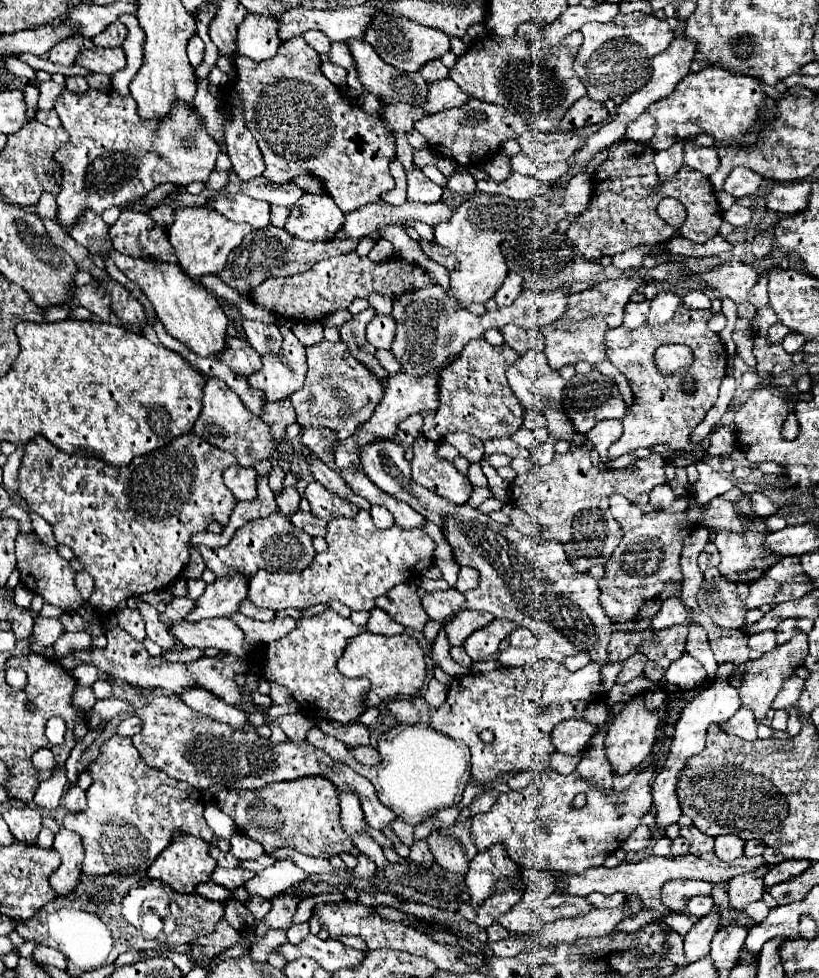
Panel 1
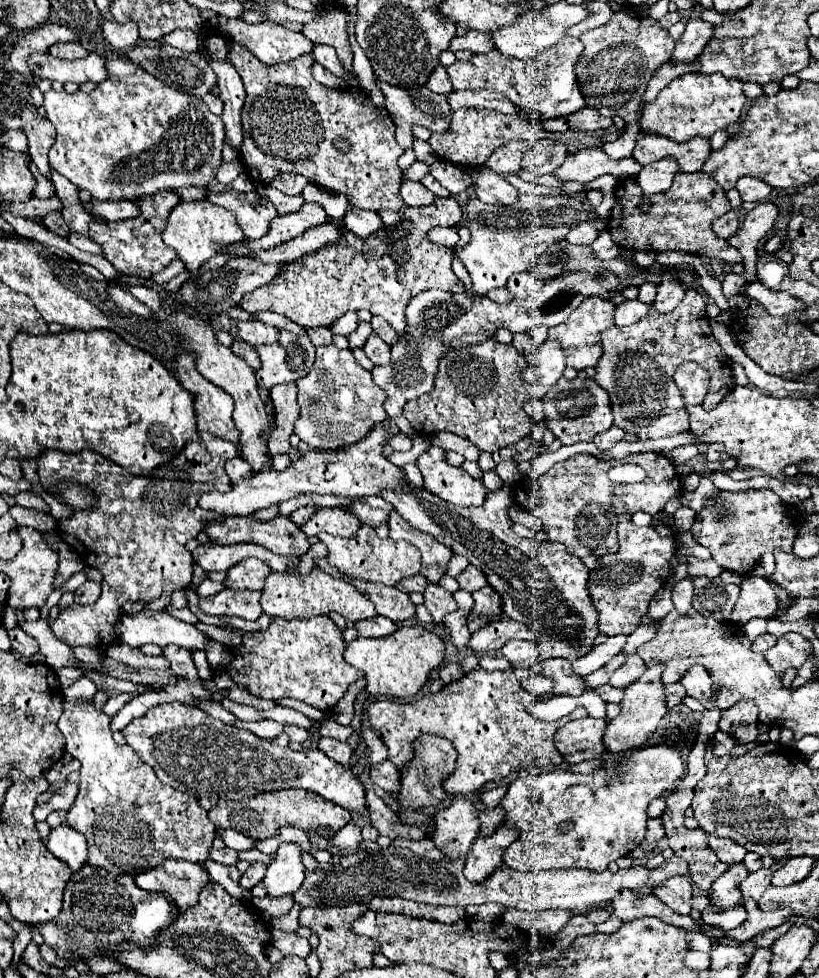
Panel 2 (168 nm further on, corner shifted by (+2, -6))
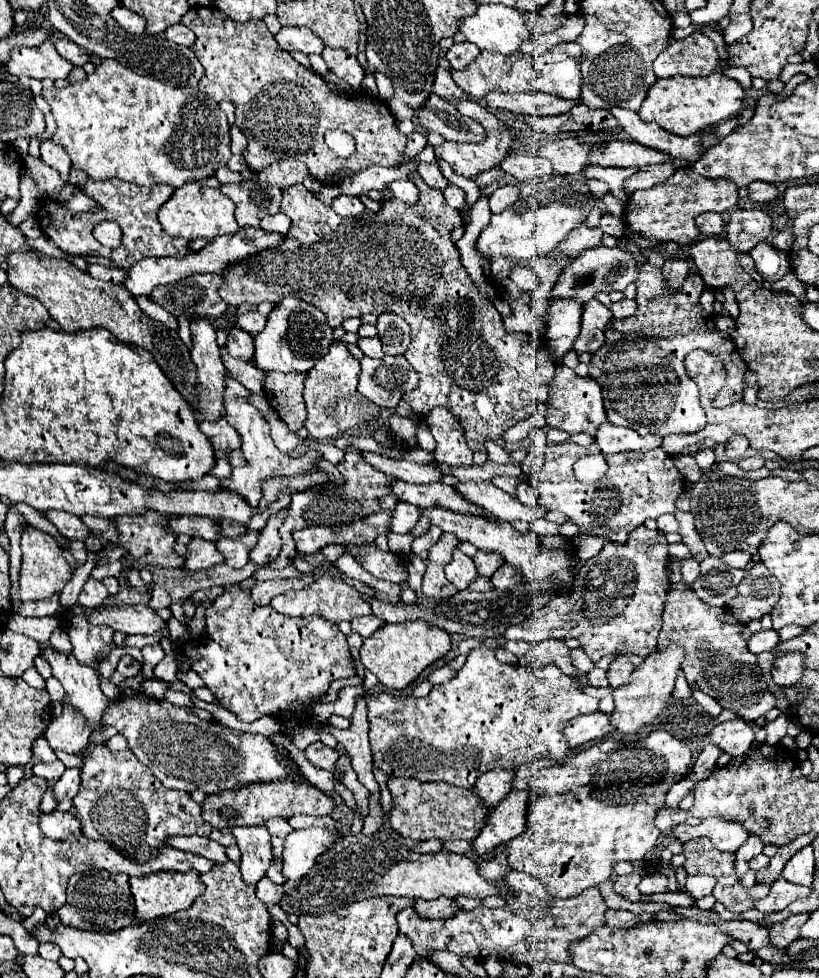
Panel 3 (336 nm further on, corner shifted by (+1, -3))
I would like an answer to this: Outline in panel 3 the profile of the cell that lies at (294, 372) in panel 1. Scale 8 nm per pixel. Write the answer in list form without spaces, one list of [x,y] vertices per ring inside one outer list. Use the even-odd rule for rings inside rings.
[[[284,298],[268,316],[266,328],[254,338],[254,360],[266,372],[308,372],[316,360],[328,352],[332,342],[332,328],[326,324],[326,316],[316,306],[310,306],[300,298]],[[290,342],[294,342],[294,350]]]

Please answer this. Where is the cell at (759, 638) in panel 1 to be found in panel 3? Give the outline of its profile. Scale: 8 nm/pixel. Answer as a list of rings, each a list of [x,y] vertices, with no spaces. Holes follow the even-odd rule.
[[[760,630],[748,640],[748,650],[752,650],[754,654],[760,654],[764,650],[772,650],[778,644],[778,640],[780,636],[776,630]]]

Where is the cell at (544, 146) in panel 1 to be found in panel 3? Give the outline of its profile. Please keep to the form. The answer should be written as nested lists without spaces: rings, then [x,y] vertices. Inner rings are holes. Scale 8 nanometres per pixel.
[[[694,32],[694,34],[690,34],[684,40],[672,42],[654,60],[654,74],[656,76],[664,76],[664,78],[672,78],[676,74],[682,74],[682,76],[708,76],[708,74],[712,74],[718,68],[718,64],[720,64],[720,58],[718,58],[714,42],[708,36],[704,36],[702,32]]]

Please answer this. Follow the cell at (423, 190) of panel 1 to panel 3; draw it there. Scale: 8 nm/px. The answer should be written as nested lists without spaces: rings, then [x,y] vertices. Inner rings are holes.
[[[396,180],[390,184],[390,190],[394,194],[396,200],[402,200],[406,204],[416,204],[418,198],[420,198],[420,190],[414,182],[410,180]]]

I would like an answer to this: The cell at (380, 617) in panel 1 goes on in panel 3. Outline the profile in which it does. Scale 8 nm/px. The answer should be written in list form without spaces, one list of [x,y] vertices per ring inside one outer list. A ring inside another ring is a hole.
[[[370,614],[370,616],[362,616],[362,618],[354,618],[354,620],[352,620],[352,630],[358,632],[360,636],[368,638],[368,636],[372,636],[378,628],[382,628],[384,624],[386,624],[384,620],[380,620],[380,618],[376,618],[374,614]]]

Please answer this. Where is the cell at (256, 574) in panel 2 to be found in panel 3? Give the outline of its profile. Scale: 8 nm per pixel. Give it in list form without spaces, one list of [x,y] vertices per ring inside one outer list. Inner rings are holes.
[[[286,510],[278,512],[276,516],[270,516],[266,528],[260,532],[258,544],[250,550],[250,562],[258,564],[258,566],[266,566],[266,564],[274,562],[274,558],[278,556],[280,546],[282,546],[282,540],[278,536],[278,528],[284,522],[284,518],[286,518]]]

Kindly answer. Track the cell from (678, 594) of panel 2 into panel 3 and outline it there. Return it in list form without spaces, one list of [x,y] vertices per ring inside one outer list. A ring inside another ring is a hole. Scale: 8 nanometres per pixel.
[[[690,558],[690,560],[686,560],[682,564],[682,584],[686,584],[686,586],[692,588],[694,580],[698,578],[698,574],[700,574],[700,568],[698,568],[698,562],[696,560]]]

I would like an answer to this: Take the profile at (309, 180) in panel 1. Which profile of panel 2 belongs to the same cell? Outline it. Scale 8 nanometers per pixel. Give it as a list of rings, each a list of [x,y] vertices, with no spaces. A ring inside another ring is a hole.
[[[283,173],[283,175],[275,177],[269,185],[275,187],[275,189],[279,189],[279,191],[285,193],[285,195],[299,195],[307,183],[309,183],[309,181],[307,181],[303,175]]]

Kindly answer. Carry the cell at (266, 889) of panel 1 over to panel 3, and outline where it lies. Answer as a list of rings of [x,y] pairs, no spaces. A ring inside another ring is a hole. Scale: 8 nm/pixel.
[[[322,828],[292,830],[284,840],[282,854],[282,876],[286,880],[298,880],[308,874],[316,864],[316,858],[324,852],[324,846],[330,842],[334,846],[340,836],[334,836]]]

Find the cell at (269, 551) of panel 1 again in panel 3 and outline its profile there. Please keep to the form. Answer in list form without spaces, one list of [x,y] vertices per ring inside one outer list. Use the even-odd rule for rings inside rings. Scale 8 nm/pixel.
[[[192,538],[186,552],[186,568],[188,570],[206,570],[216,564],[222,564],[224,556],[216,548],[216,542],[208,542],[202,538]]]

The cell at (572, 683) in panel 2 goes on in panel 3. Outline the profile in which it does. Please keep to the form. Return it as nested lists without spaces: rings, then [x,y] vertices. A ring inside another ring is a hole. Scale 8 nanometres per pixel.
[[[488,646],[472,650],[462,670],[424,698],[368,692],[366,704],[370,748],[378,768],[390,776],[442,780],[468,790],[478,776],[494,768],[514,770],[532,760],[562,760],[570,752],[562,736],[566,722],[572,714],[598,710],[598,698],[586,696],[558,666],[508,666],[498,662]]]

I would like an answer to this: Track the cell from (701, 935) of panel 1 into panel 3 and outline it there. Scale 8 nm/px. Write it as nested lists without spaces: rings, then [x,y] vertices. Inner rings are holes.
[[[750,836],[750,838],[740,846],[740,850],[736,852],[736,864],[734,864],[738,878],[744,878],[744,874],[748,872],[748,862],[750,862],[756,854],[760,854],[762,848],[764,848],[764,844],[762,844],[762,840],[760,840],[758,836]]]

